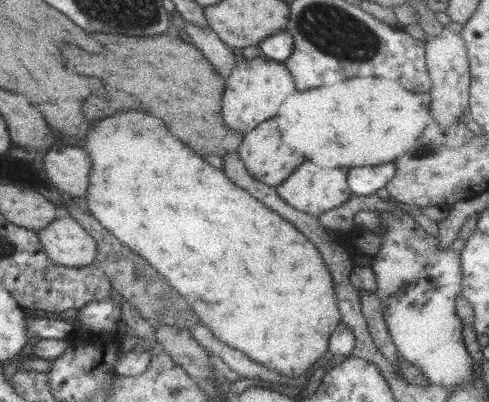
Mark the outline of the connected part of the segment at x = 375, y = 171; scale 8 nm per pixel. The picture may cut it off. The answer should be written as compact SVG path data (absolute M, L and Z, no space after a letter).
M383 164L383 166L363 166L363 168L350 168L346 181L352 195L367 196L383 188L395 172L395 165Z

